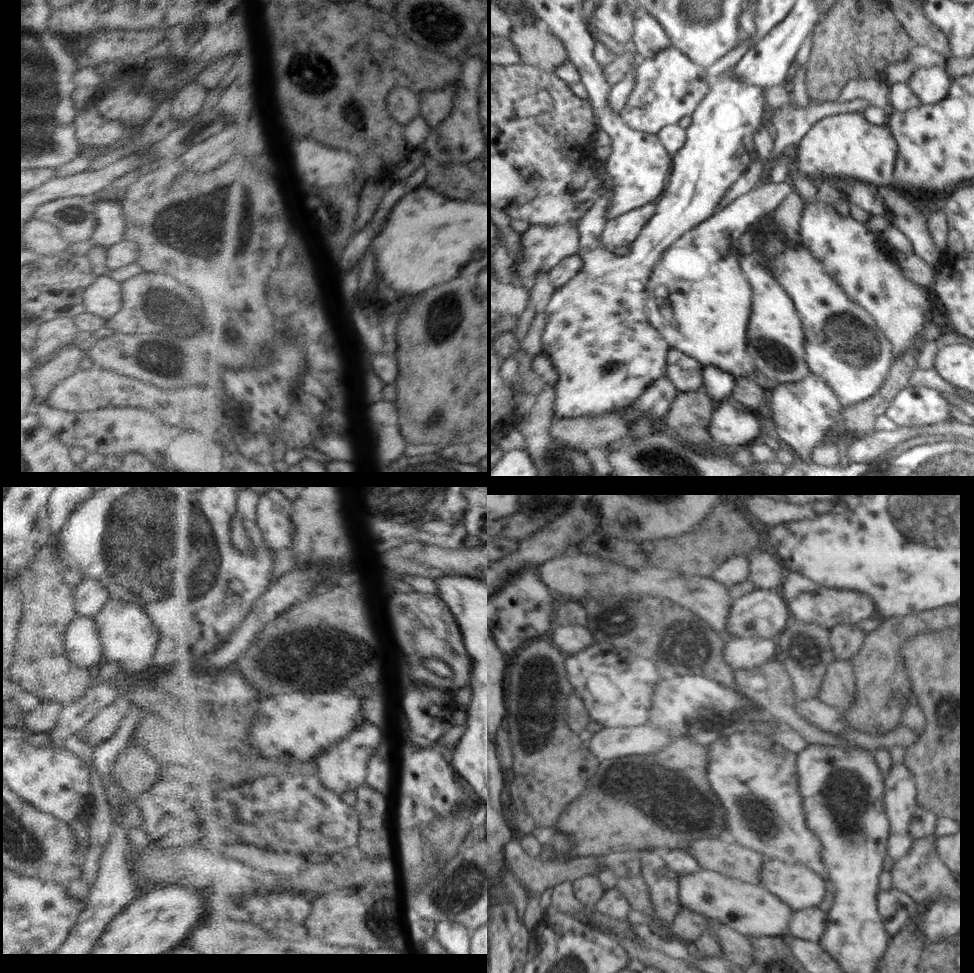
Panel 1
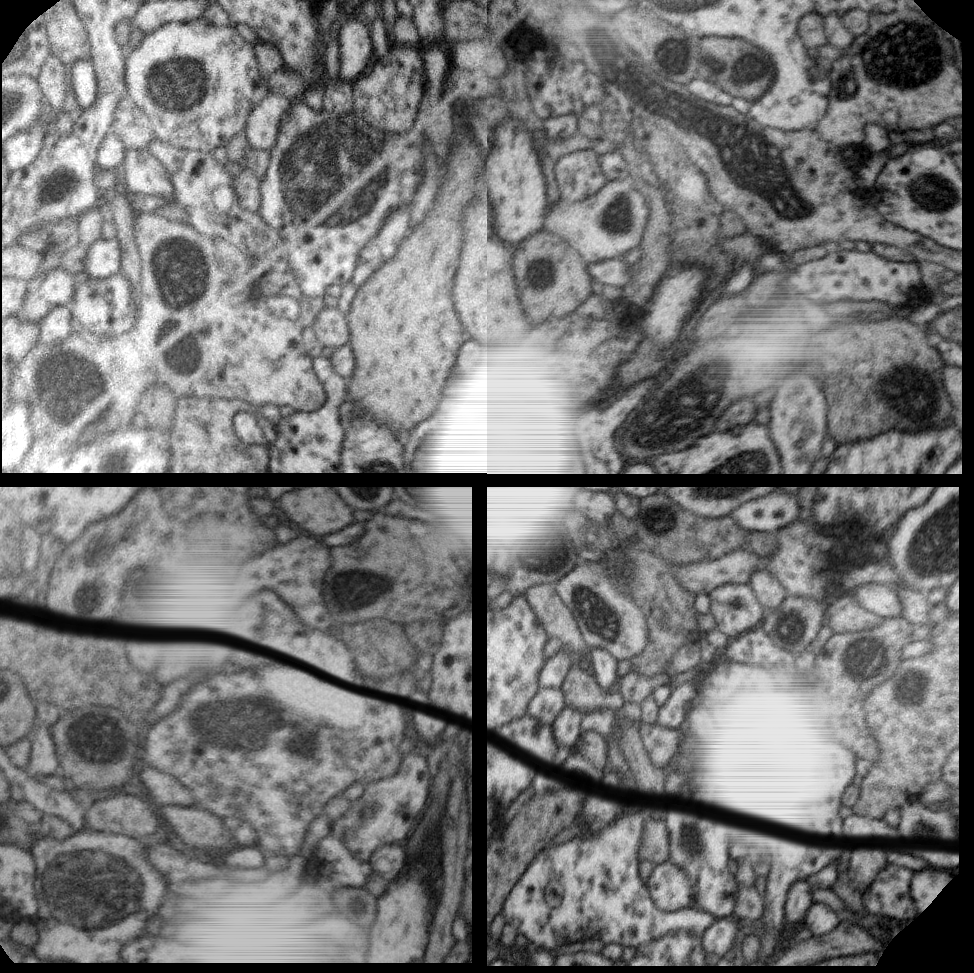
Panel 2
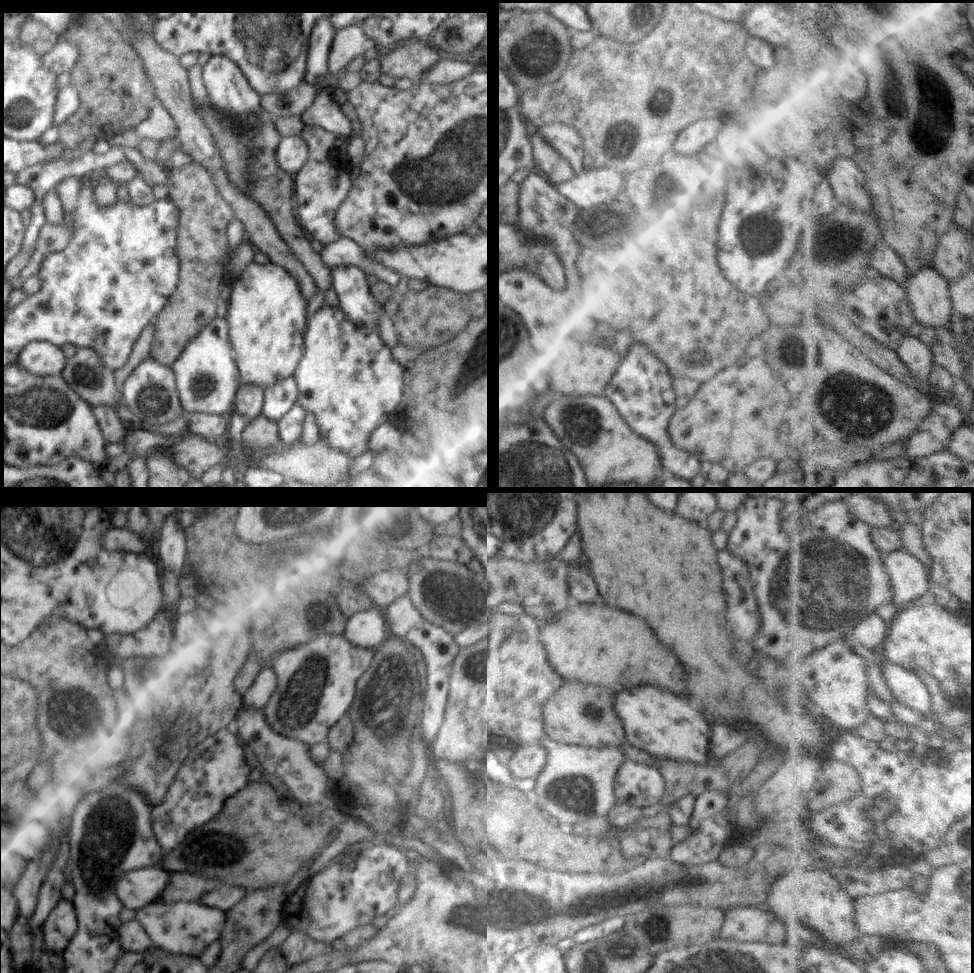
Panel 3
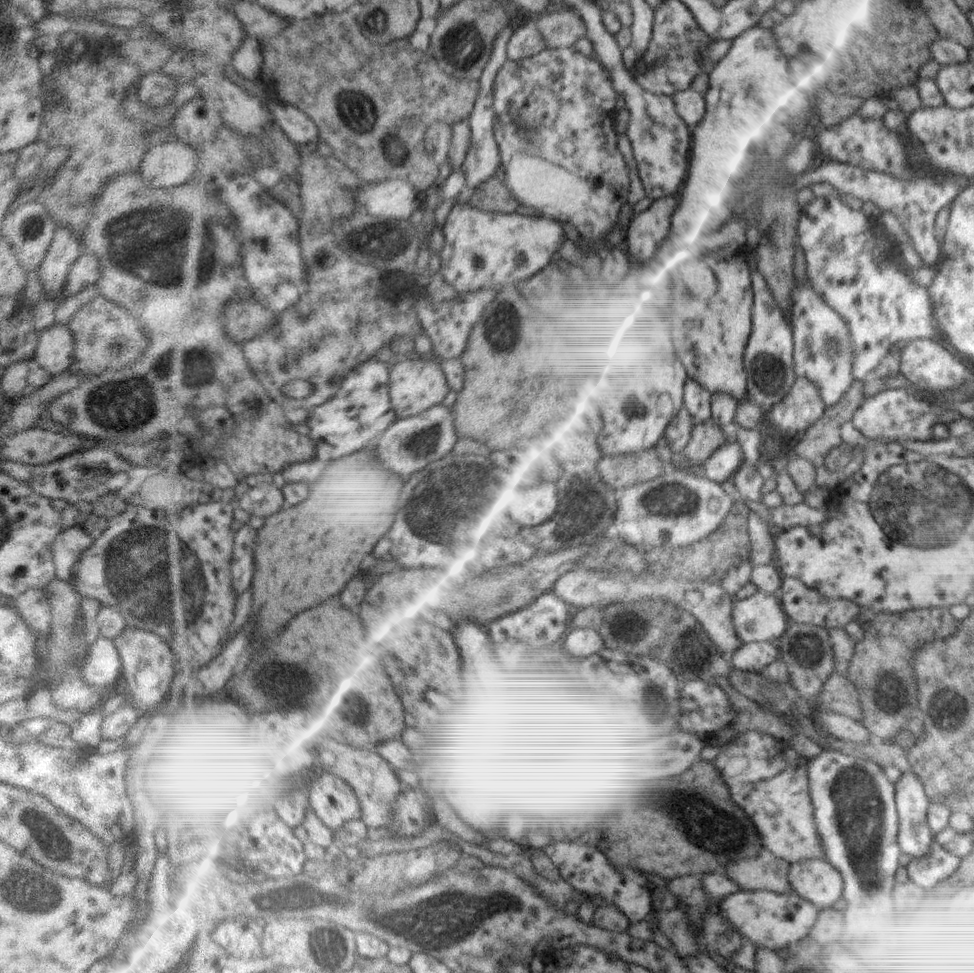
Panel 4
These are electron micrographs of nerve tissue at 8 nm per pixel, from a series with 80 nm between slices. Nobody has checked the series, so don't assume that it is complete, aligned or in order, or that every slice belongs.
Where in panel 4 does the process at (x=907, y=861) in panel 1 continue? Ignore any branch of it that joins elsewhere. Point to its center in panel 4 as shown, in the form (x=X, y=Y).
(x=926, y=871)

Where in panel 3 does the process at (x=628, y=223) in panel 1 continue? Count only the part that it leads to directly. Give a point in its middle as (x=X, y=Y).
(x=350, y=284)

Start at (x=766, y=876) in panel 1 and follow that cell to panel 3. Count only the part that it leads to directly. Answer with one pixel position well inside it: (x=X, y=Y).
(x=137, y=889)

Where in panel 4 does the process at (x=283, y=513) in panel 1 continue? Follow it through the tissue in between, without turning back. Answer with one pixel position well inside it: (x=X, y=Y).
(x=241, y=572)

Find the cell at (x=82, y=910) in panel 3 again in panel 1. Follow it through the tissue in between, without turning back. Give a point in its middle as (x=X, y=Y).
(x=842, y=786)

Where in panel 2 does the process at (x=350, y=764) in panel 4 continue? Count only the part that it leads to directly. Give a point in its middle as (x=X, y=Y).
(x=609, y=222)

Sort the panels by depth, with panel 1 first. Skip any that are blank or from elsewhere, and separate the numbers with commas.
1, 4, 2, 3

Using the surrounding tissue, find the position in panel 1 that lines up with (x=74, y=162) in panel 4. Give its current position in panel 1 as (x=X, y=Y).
(x=111, y=171)

